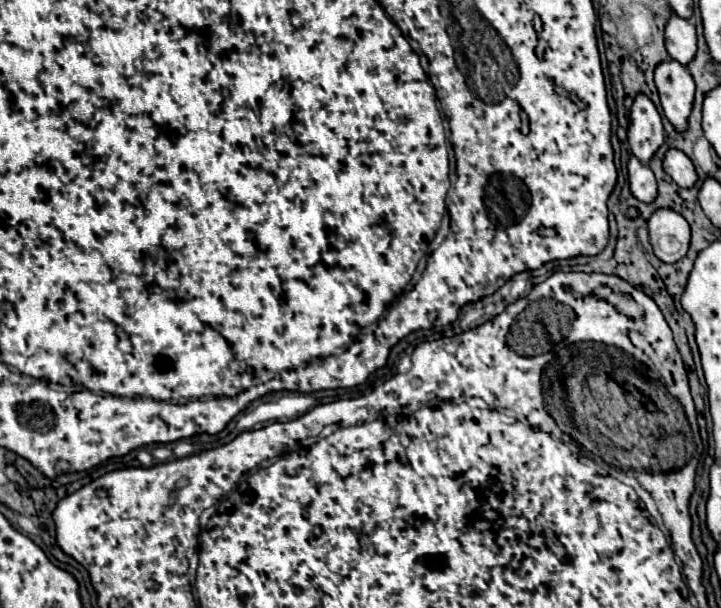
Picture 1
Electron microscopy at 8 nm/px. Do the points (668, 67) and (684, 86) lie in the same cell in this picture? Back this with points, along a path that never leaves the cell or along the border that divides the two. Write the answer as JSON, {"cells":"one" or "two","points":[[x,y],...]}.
{"cells":"one","points":[[674,71]]}

